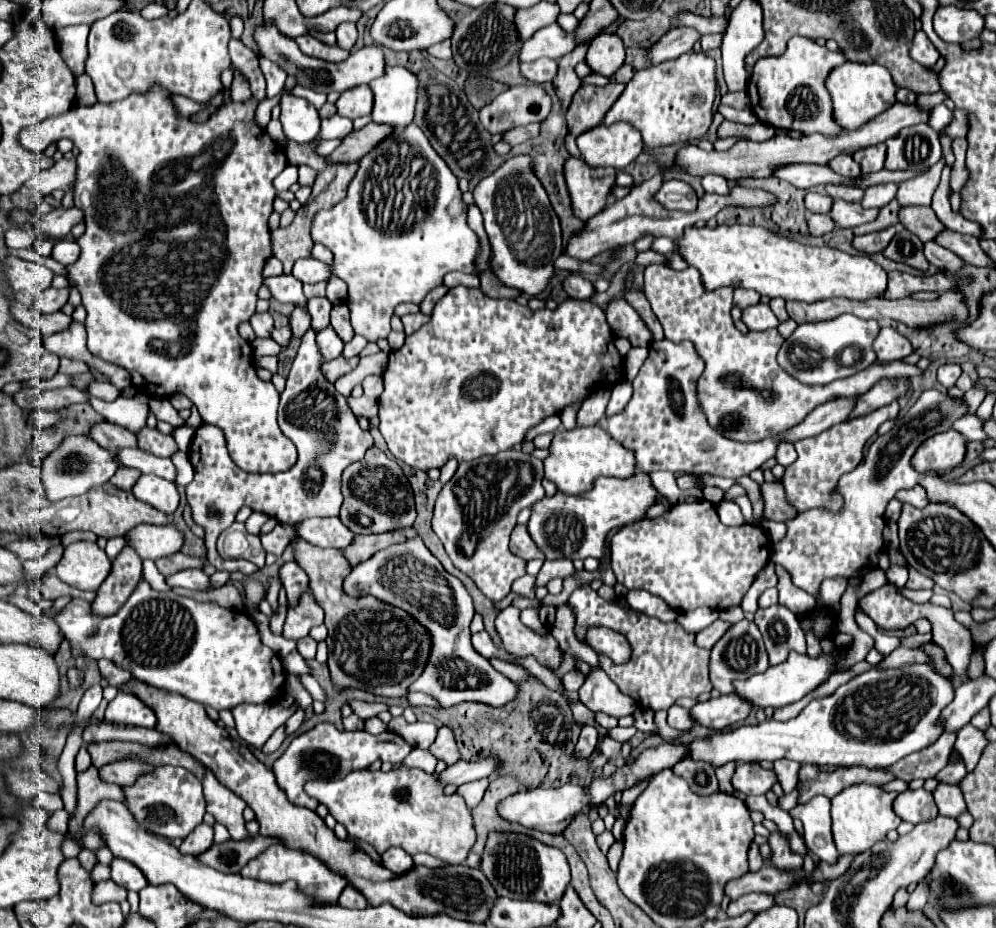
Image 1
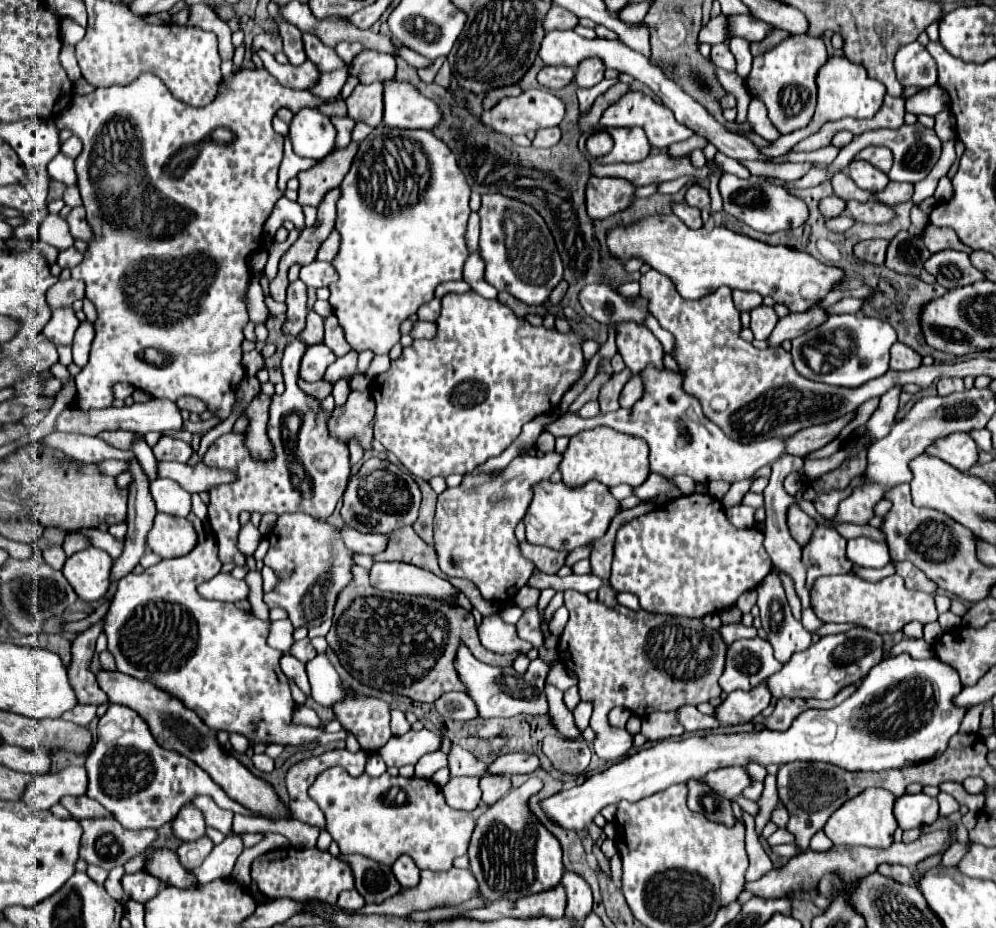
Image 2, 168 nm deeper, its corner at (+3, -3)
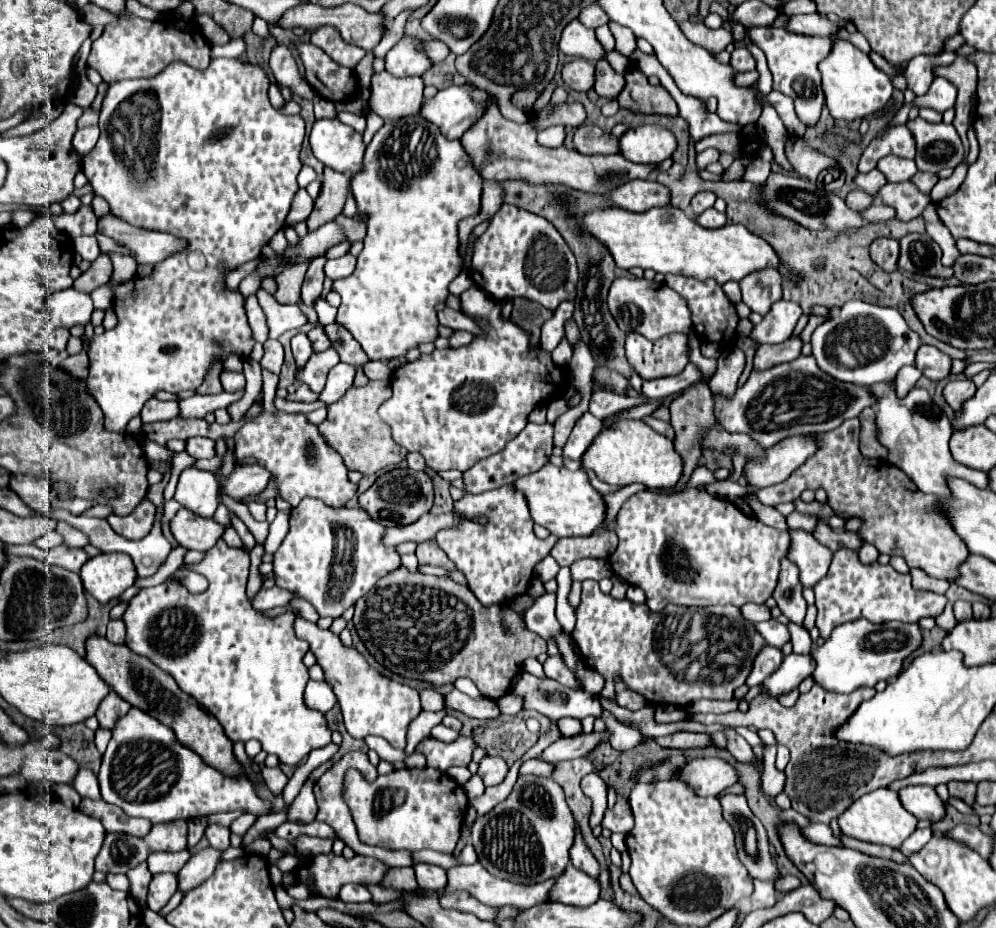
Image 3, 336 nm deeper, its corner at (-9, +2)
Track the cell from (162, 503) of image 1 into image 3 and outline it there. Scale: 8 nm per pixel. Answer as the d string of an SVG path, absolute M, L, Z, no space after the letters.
M186 468L178 478L174 500L198 516L210 518L218 506L218 488L212 472Z

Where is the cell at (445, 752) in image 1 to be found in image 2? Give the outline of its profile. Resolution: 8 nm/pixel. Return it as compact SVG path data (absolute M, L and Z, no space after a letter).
M452 745L452 751L448 755L448 763L450 763L452 777L476 777L476 779L480 779L488 771L486 763L482 763L470 751L466 751L458 745Z

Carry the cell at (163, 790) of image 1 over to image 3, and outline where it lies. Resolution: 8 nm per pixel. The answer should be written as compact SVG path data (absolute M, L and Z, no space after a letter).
M208 824L204 836L208 838L208 842L210 842L214 848L226 850L226 848L230 846L230 830L224 828L224 826L220 826L220 824Z

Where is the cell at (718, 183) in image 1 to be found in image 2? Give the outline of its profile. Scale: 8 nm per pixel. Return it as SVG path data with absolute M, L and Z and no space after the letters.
M692 185L688 191L686 191L686 197L684 197L686 205L692 205L692 207L698 207L698 209L704 209L710 205L710 195L708 195L708 189L700 187L700 185Z

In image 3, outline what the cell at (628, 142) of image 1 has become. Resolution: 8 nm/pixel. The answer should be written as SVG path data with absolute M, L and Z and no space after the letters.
M644 124L628 128L618 138L618 148L626 160L638 164L658 164L672 156L676 150L676 138L662 126Z

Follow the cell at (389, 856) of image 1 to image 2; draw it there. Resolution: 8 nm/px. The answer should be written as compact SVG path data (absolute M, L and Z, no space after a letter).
M408 855L398 857L392 865L392 871L402 887L416 887L420 883L420 869Z

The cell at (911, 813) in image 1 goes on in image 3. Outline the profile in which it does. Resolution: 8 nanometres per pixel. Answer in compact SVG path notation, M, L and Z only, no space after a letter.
M908 786L898 792L902 806L914 814L918 820L942 820L946 816L946 806L932 786Z

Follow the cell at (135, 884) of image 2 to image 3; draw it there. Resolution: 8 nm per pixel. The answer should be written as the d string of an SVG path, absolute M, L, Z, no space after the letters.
M162 872L162 874L154 874L150 884L148 884L148 908L154 912L160 912L170 896L176 892L178 888L178 876L172 872Z

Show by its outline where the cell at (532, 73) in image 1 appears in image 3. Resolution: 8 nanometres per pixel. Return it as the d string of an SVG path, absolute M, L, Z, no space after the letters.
M572 60L562 68L562 80L568 88L578 92L588 92L594 84L594 62L586 60Z

